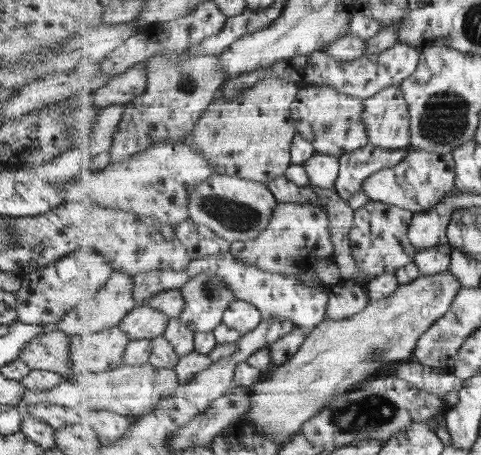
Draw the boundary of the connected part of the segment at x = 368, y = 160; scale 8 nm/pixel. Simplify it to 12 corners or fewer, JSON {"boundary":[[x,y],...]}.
{"boundary":[[368,144],[339,157],[335,191],[348,200],[363,181],[399,164],[407,149]]}

